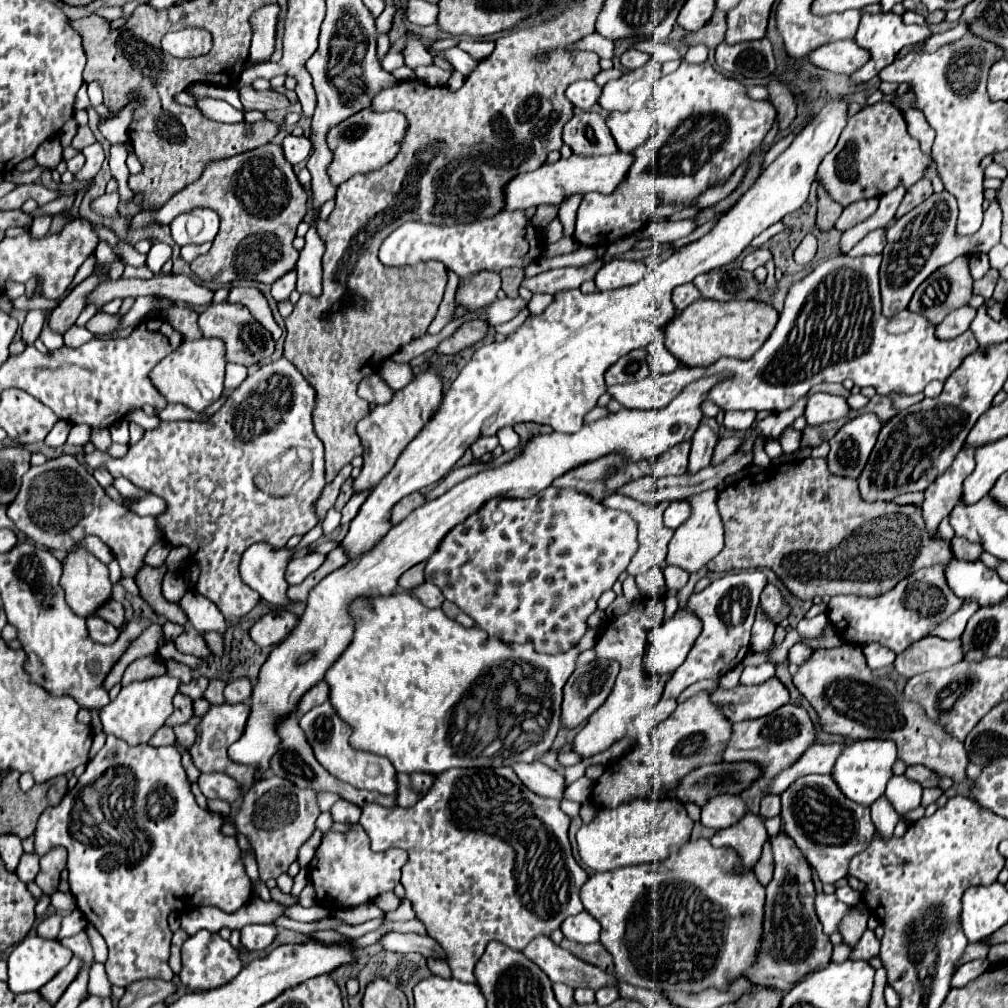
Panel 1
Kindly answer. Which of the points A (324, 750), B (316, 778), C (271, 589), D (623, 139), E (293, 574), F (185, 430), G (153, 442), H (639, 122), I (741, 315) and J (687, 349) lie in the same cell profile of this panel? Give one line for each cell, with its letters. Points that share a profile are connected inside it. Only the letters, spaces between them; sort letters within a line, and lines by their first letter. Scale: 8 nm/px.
A
B
C
D H
E
F G
I J

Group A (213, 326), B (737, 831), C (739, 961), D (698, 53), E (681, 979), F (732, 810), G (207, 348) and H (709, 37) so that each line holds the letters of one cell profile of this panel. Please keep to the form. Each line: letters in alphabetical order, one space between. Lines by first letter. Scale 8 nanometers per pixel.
A
B
C E
D
F
G
H

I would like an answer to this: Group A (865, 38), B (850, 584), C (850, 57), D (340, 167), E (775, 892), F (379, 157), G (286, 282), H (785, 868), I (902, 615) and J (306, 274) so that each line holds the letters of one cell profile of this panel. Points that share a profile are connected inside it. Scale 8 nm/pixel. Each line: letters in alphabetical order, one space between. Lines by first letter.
A
B
C
D F
E H
G
I
J

